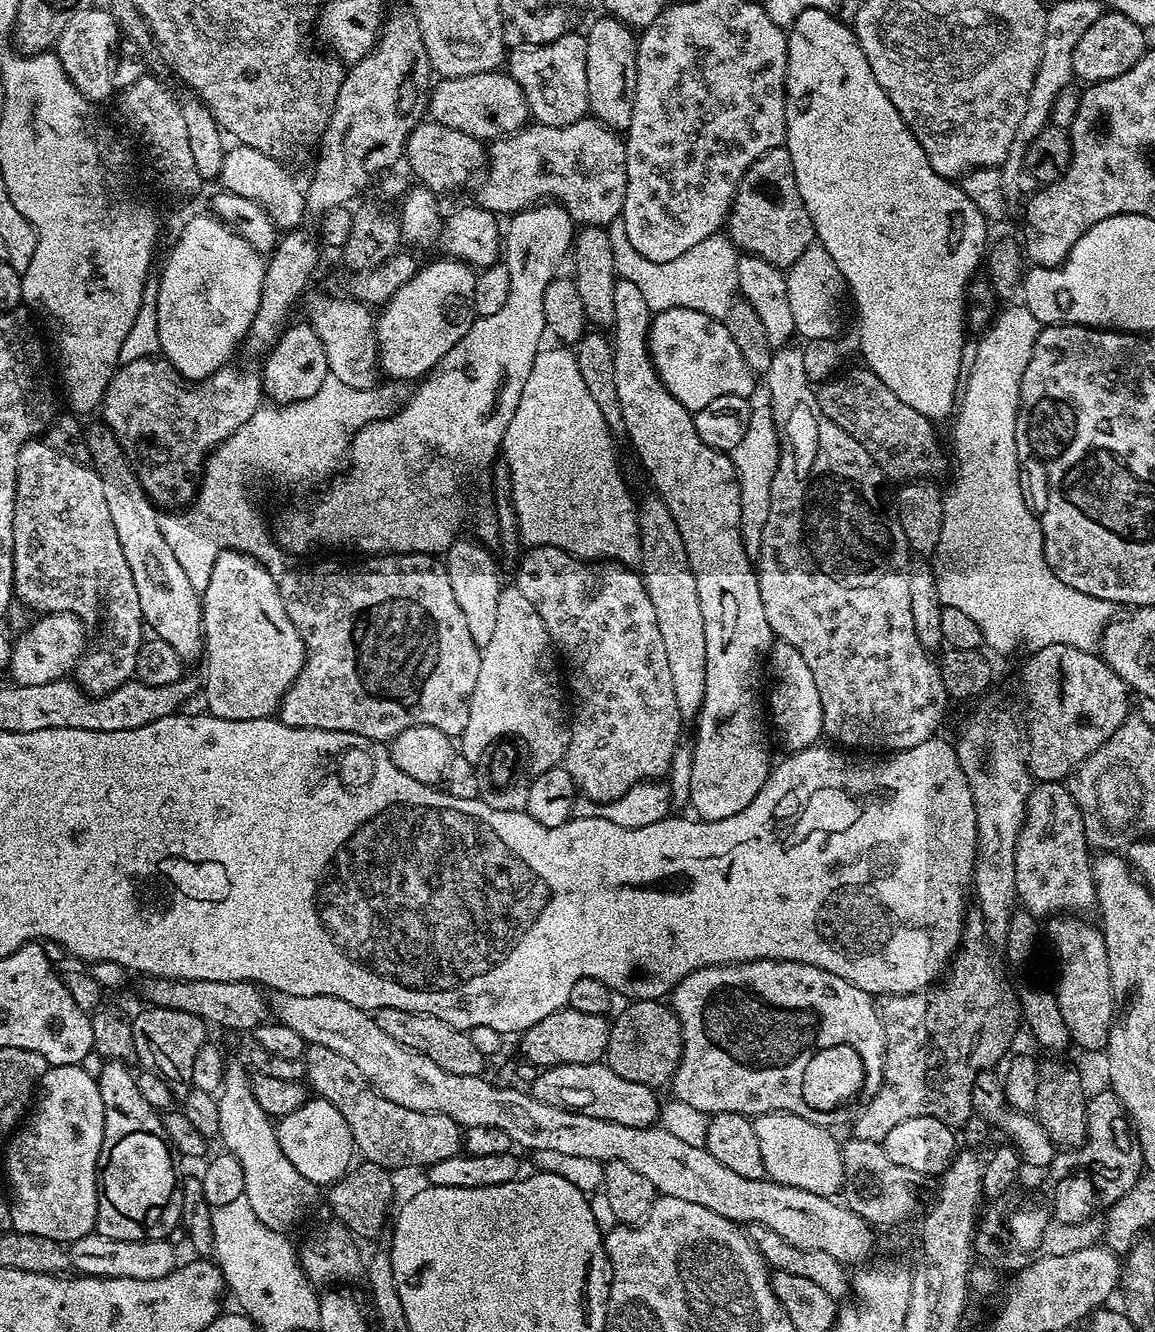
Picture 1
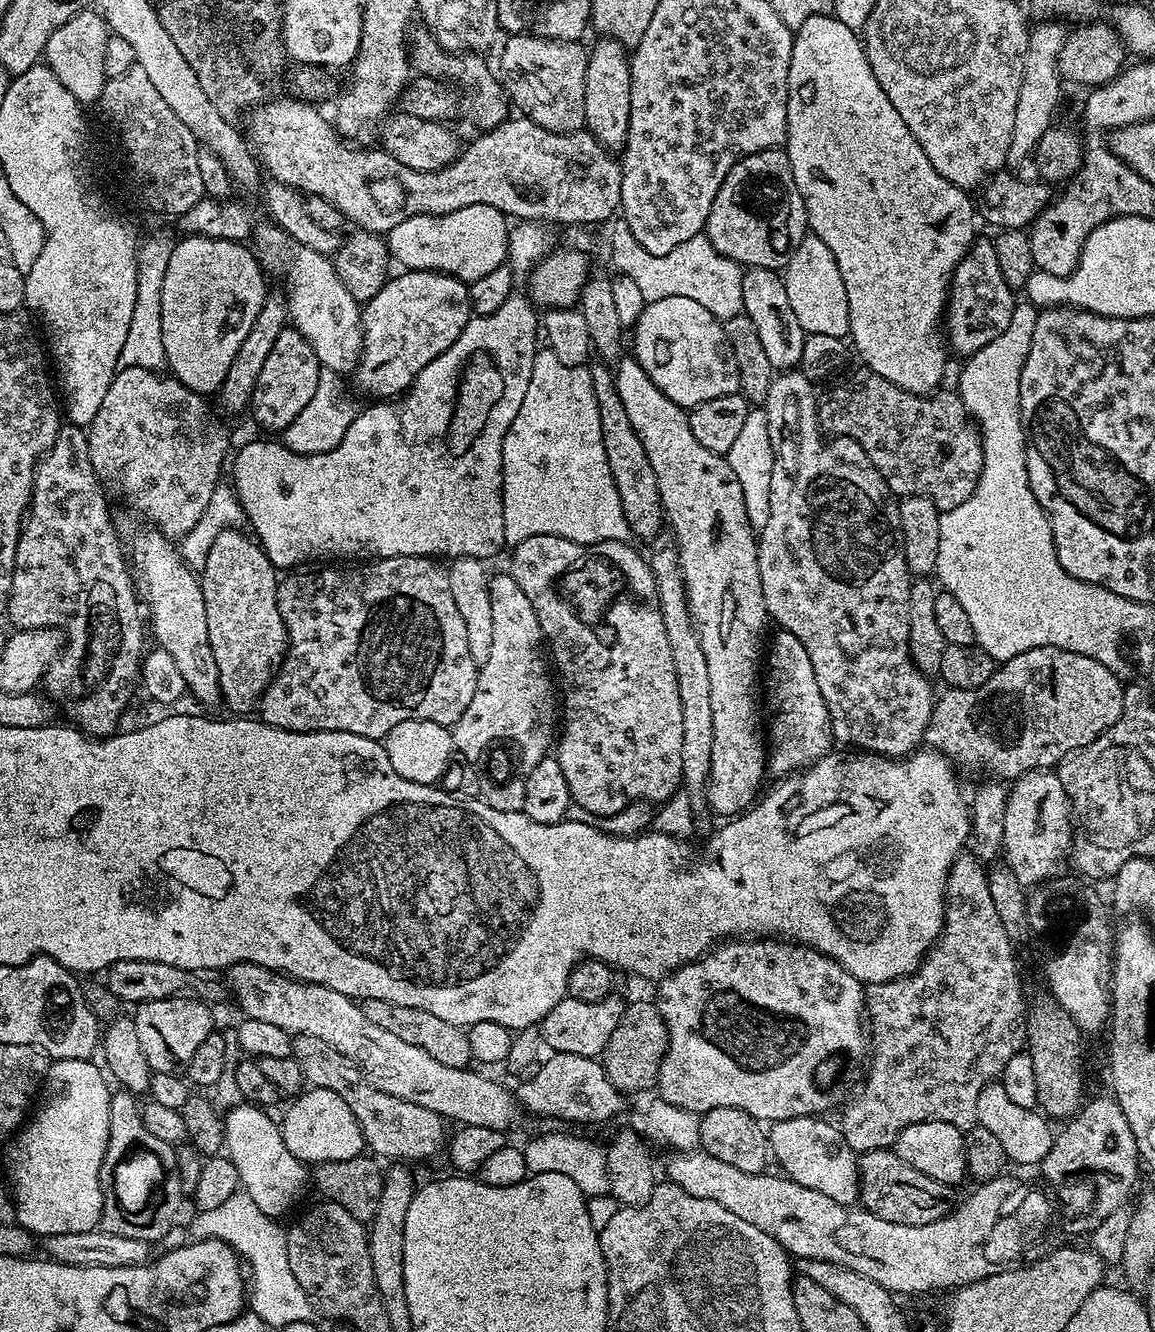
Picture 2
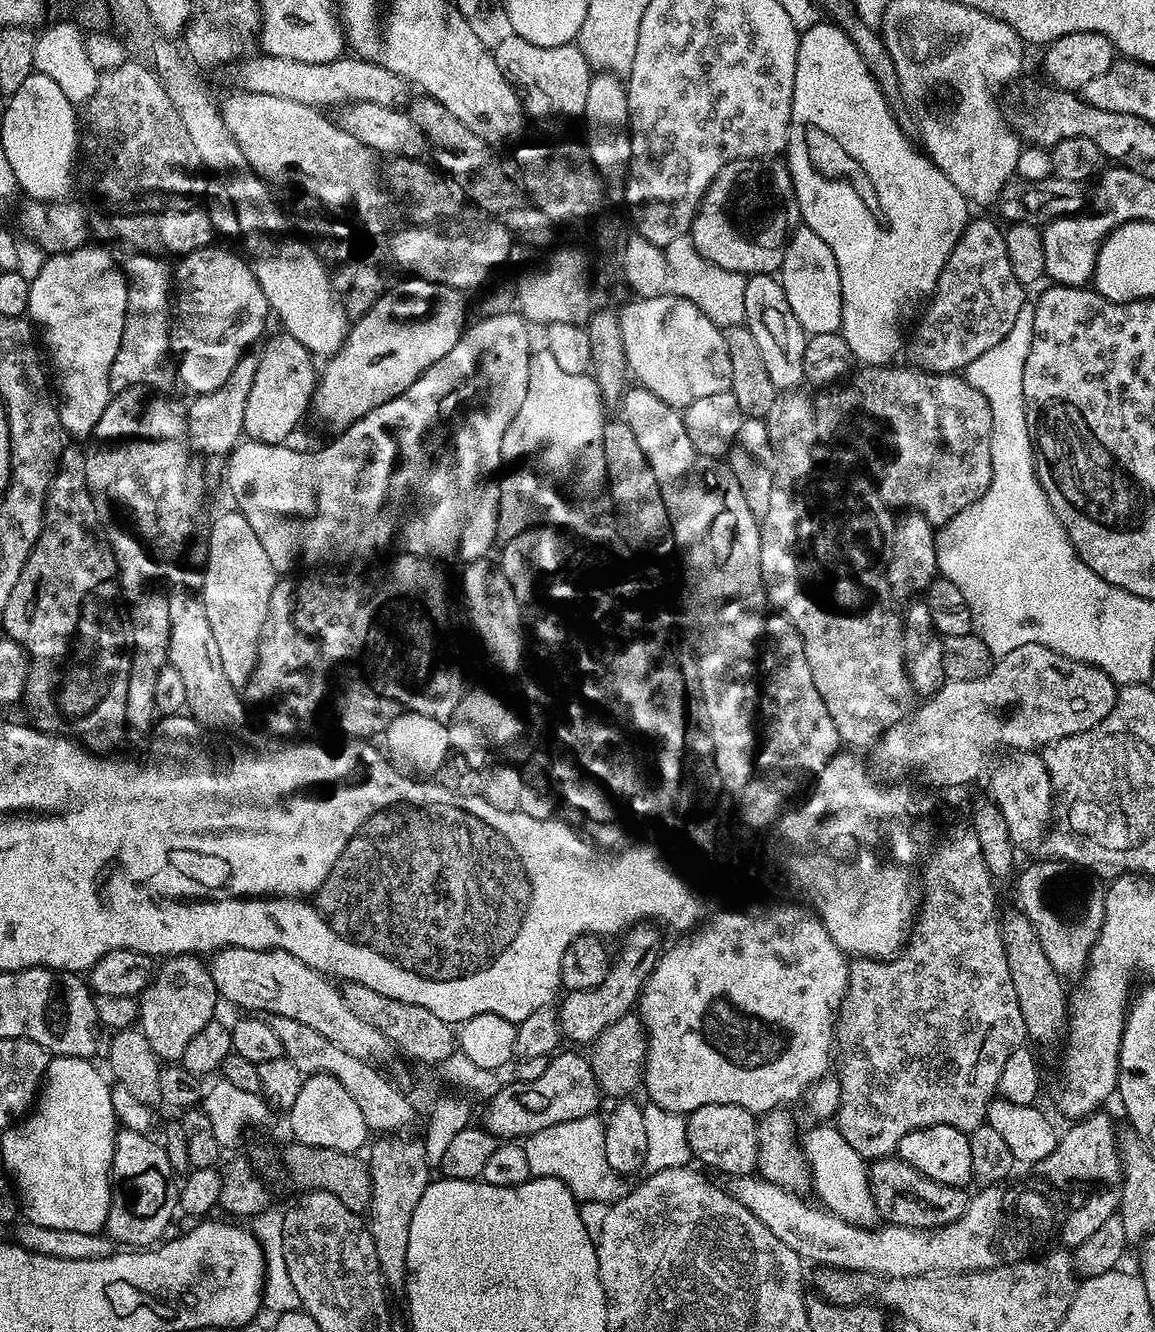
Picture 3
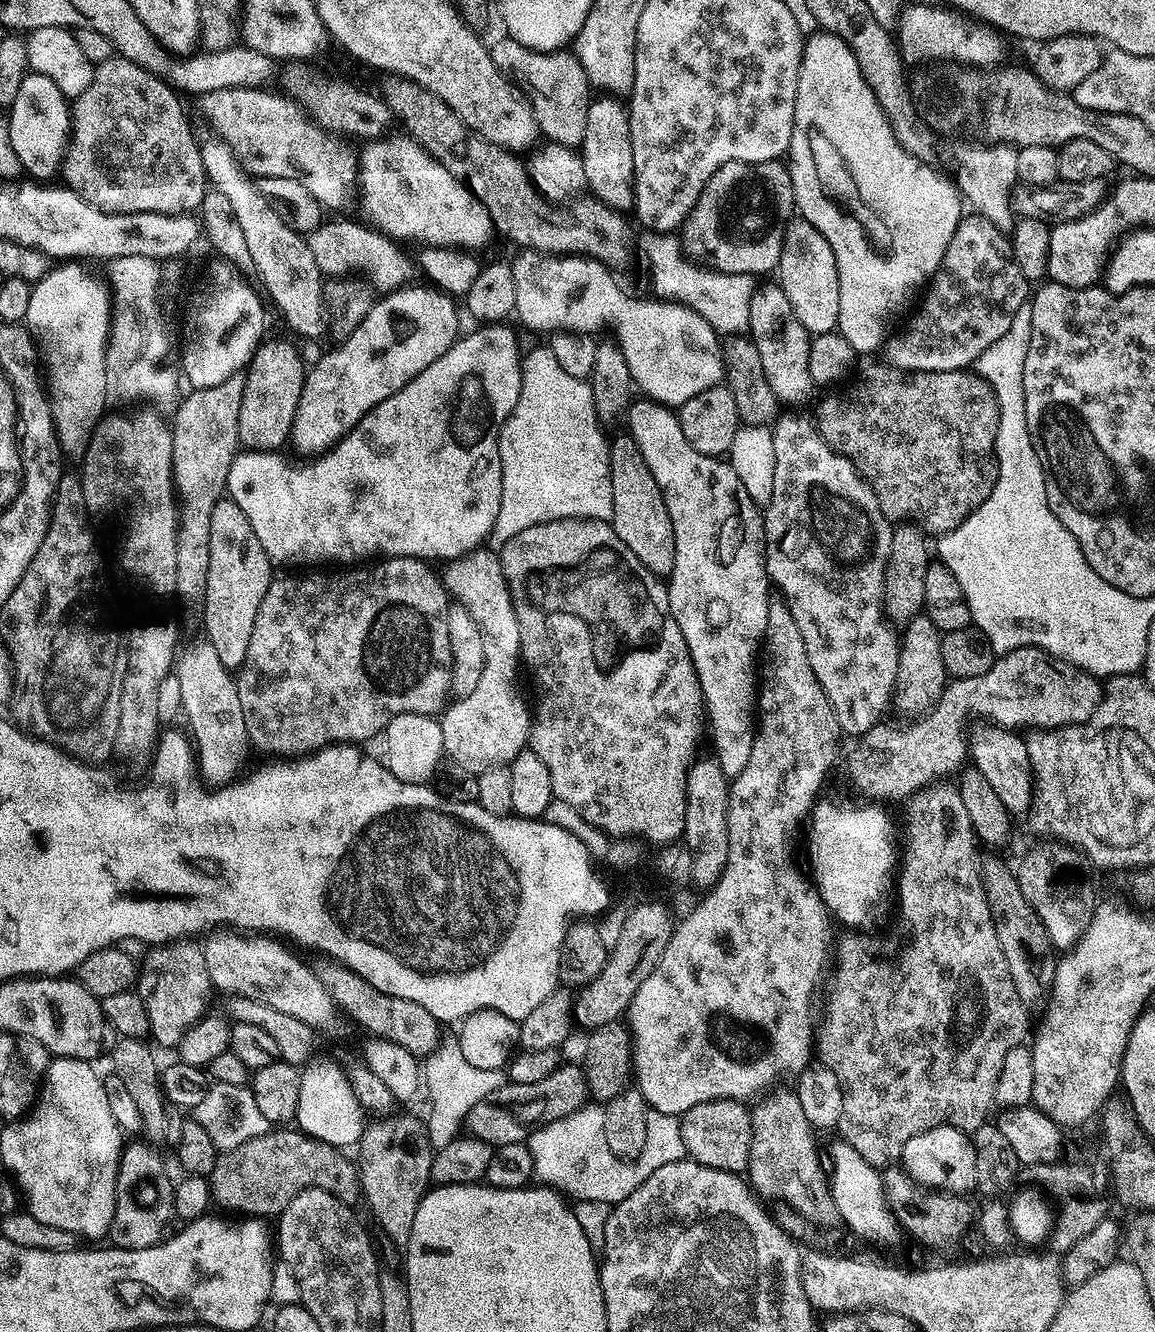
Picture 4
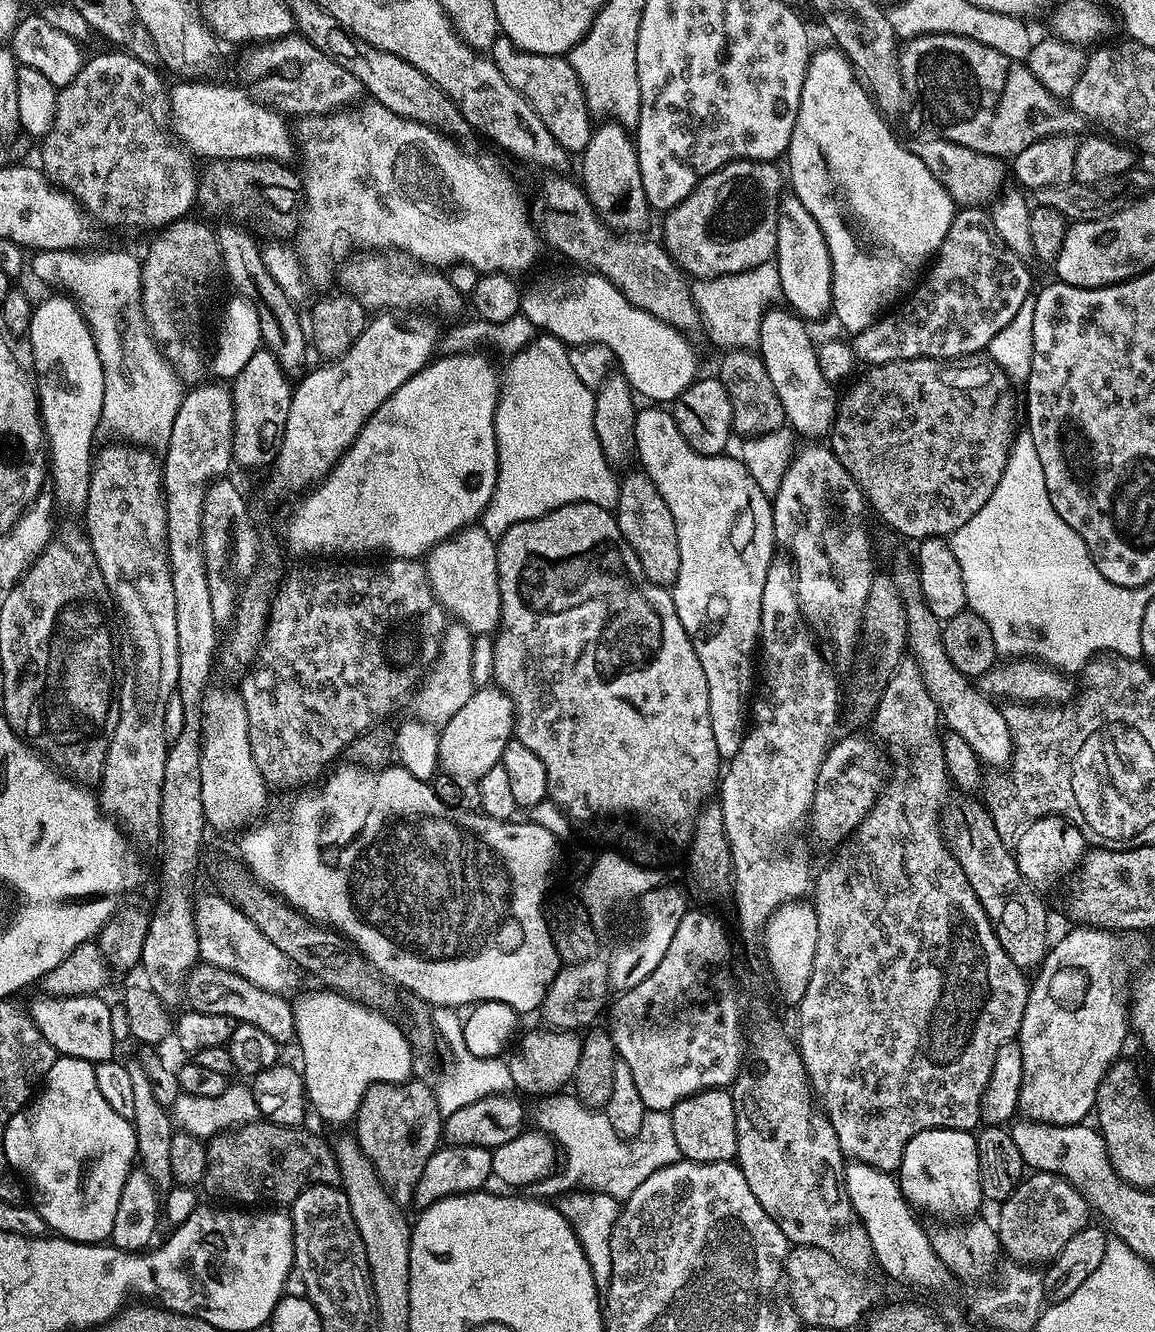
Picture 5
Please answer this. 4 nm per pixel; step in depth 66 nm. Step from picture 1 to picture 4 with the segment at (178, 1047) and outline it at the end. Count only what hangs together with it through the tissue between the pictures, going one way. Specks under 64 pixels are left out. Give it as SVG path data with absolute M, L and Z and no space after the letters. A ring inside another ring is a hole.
M180 938L175 942L165 942L159 946L149 947L147 949L148 957L145 958L144 964L142 960L138 968L136 991L145 1002L145 1010L149 1016L149 1033L152 1038L155 1037L157 1042L164 1046L175 1047L179 1045L182 1034L205 1013L204 1004L208 1000L210 990L213 991L214 988L206 966L203 947L199 943L195 944L192 940L195 939Z

